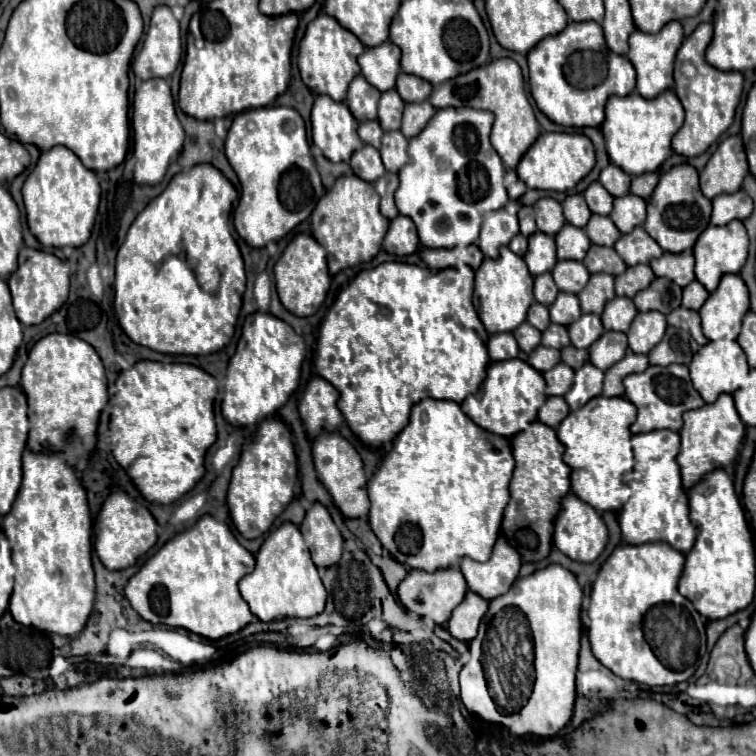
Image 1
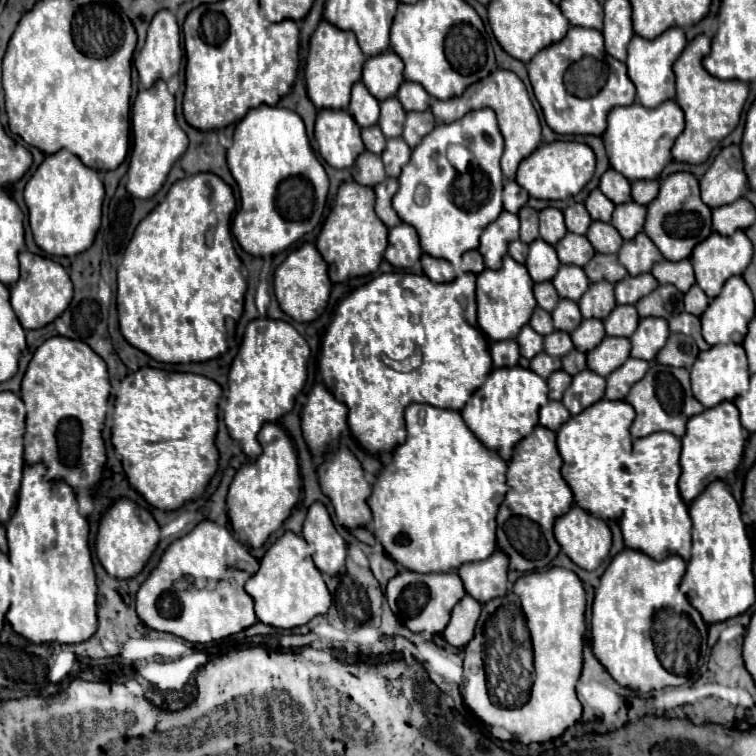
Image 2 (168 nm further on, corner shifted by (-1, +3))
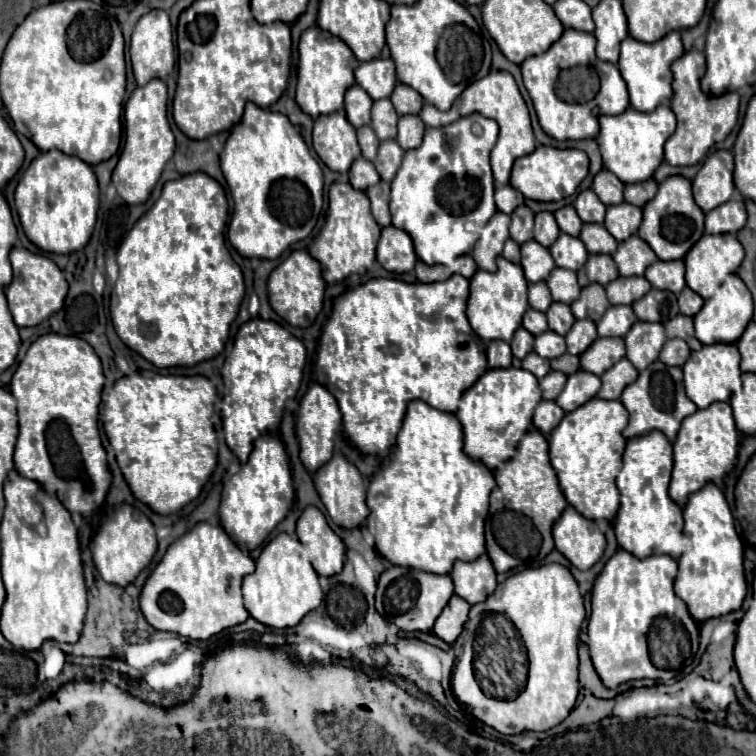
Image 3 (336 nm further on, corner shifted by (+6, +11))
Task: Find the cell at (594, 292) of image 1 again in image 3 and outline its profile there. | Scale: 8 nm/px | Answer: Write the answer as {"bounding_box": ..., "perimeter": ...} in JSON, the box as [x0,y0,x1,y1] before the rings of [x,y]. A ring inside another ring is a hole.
{"bounding_box":[570,284,610,320],"perimeter":[[[588,284],[582,288],[580,298],[570,304],[572,314],[576,318],[590,318],[590,320],[600,320],[600,316],[606,312],[610,306],[606,298],[606,290],[602,284]]]}

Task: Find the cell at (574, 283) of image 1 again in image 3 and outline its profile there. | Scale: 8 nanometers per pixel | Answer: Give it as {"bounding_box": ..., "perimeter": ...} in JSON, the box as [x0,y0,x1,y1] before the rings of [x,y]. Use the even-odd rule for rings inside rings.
{"bounding_box":[546,268,580,302],"perimeter":[[[554,268],[546,280],[550,292],[552,292],[552,298],[556,302],[574,302],[576,296],[580,294],[580,284],[576,280],[576,272],[572,270],[566,270],[566,268]]]}

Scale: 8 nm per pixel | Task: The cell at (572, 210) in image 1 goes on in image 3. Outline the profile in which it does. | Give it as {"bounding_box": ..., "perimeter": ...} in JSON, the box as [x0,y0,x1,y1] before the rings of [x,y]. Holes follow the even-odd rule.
{"bounding_box":[554,206,582,236],"perimeter":[[[562,206],[560,210],[554,212],[554,216],[556,216],[556,222],[558,222],[558,226],[560,226],[562,232],[568,232],[570,236],[578,236],[580,234],[582,220],[576,214],[574,206]]]}

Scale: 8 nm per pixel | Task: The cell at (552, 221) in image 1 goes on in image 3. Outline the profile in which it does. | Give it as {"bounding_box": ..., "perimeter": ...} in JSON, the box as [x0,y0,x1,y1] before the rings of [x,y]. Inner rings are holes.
{"bounding_box":[534,212,560,246],"perimeter":[[[538,212],[534,218],[534,240],[542,246],[550,246],[552,240],[560,234],[560,228],[556,224],[556,218],[552,212]]]}

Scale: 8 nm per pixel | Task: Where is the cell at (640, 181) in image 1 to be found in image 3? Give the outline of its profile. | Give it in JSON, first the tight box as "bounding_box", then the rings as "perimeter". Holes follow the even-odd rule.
{"bounding_box":[624,178,658,208],"perimeter":[[[648,178],[644,182],[636,182],[636,184],[626,184],[624,200],[642,208],[648,200],[652,200],[652,196],[656,194],[656,188],[658,188],[658,182],[654,178]]]}

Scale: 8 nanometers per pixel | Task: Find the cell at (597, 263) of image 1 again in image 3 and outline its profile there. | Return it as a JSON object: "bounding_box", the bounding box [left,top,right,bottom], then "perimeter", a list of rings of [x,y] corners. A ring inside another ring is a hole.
{"bounding_box":[578,254,620,286],"perimeter":[[[590,254],[584,268],[578,270],[578,282],[582,286],[588,286],[592,282],[598,282],[598,284],[606,286],[608,282],[616,280],[618,276],[620,274],[618,274],[616,262],[608,254]]]}

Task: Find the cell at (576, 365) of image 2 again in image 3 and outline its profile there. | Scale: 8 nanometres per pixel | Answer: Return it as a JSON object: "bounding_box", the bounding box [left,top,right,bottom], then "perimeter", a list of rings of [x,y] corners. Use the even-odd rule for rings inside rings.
{"bounding_box":[550,354,580,374],"perimeter":[[[564,354],[564,356],[558,356],[558,358],[552,358],[550,360],[550,366],[552,370],[558,370],[558,372],[564,372],[564,374],[572,374],[580,368],[580,362],[578,362],[578,356],[574,354]]]}

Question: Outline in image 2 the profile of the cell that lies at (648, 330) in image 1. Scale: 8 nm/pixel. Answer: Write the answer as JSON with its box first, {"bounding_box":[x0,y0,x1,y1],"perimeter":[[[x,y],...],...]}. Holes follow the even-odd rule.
{"bounding_box":[629,318,669,362],"perimeter":[[[641,318],[635,334],[629,338],[633,348],[631,356],[647,362],[655,362],[655,356],[663,348],[663,344],[669,338],[669,326],[667,320],[659,318]]]}

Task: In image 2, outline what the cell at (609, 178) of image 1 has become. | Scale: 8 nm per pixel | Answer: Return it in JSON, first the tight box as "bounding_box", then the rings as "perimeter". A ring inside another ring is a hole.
{"bounding_box":[599,168,631,204],"perimeter":[[[609,168],[603,176],[601,176],[601,184],[599,190],[613,202],[613,204],[627,204],[631,202],[631,184],[627,178],[623,178],[619,172],[615,172],[613,168]]]}

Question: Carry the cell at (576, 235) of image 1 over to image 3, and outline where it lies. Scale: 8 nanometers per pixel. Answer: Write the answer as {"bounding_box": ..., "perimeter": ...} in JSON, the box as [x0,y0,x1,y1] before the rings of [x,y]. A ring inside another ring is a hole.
{"bounding_box":[548,232,588,270],"perimeter":[[[560,232],[556,242],[548,250],[550,250],[556,266],[568,268],[568,270],[580,270],[588,258],[588,250],[586,250],[584,242],[576,236],[568,236],[564,232]]]}

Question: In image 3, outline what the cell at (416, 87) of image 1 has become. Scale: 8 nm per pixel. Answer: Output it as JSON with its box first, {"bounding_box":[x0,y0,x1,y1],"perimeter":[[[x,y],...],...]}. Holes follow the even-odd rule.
{"bounding_box":[390,82,424,116],"perimeter":[[[398,82],[392,96],[390,96],[396,112],[400,112],[400,116],[404,114],[418,114],[422,110],[422,104],[424,104],[424,98],[410,86]]]}

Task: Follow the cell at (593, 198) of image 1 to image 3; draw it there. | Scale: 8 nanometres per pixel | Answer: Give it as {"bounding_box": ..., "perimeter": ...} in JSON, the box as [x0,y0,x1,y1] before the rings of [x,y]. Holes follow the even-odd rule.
{"bounding_box":[574,188,606,222],"perimeter":[[[592,188],[584,190],[578,194],[574,208],[580,216],[582,222],[604,222],[604,214],[606,214],[606,204],[600,202],[600,198],[596,196],[596,192]]]}

